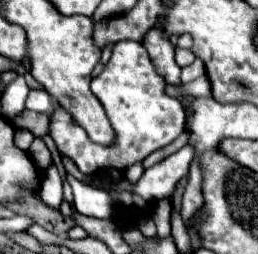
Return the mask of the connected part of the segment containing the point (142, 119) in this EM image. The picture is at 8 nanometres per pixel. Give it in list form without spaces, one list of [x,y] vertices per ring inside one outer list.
[[[120,41],[114,45],[112,58],[104,72],[92,80],[92,92],[108,114],[116,132],[116,142],[110,148],[92,144],[86,132],[70,120],[70,116],[58,108],[50,120],[50,136],[54,138],[58,152],[70,156],[82,174],[94,174],[104,170],[126,170],[138,160],[144,160],[150,152],[176,140],[186,124],[184,108],[178,98],[166,94],[166,80],[156,72],[146,49],[136,41]]]

